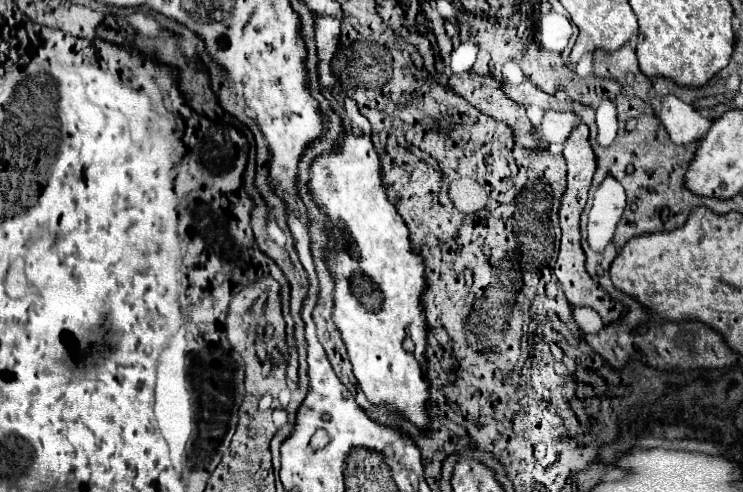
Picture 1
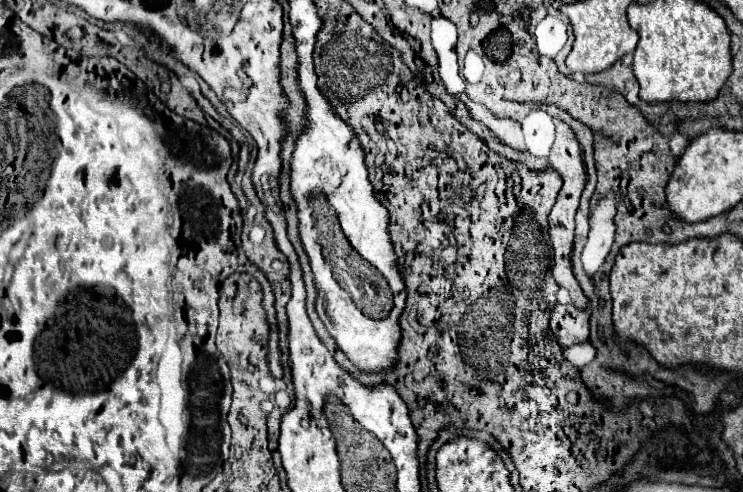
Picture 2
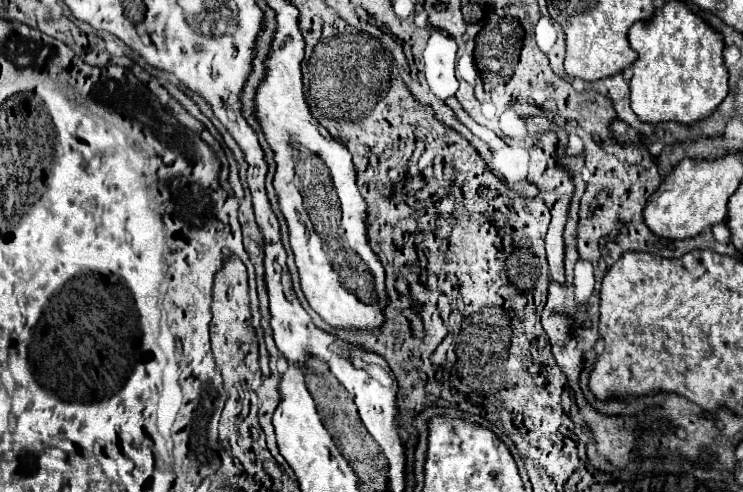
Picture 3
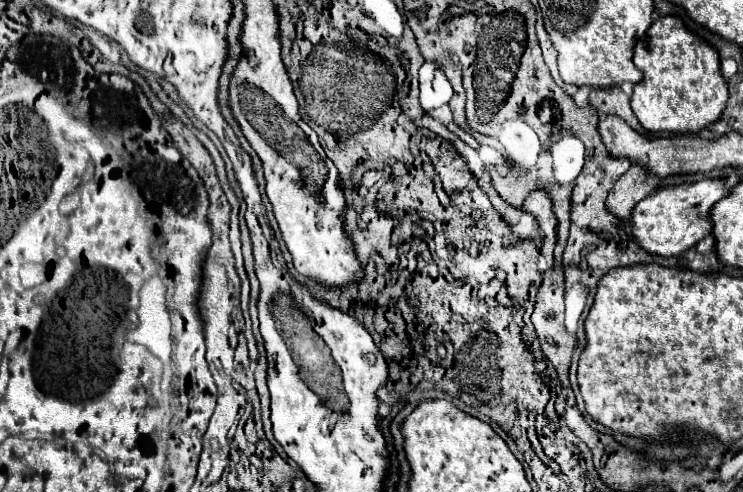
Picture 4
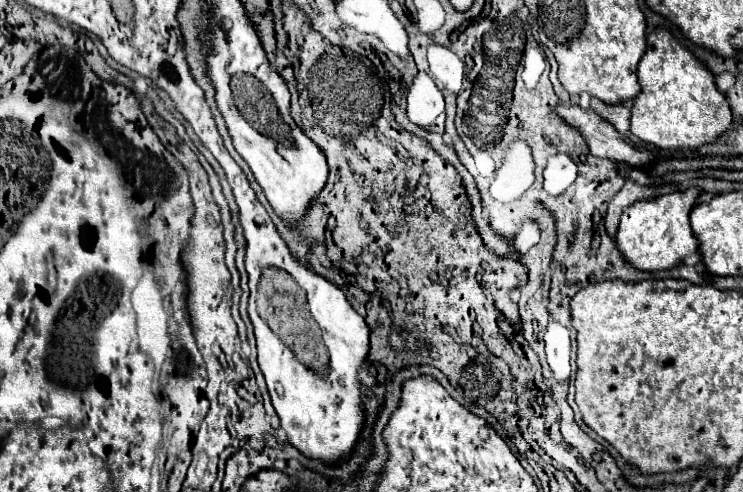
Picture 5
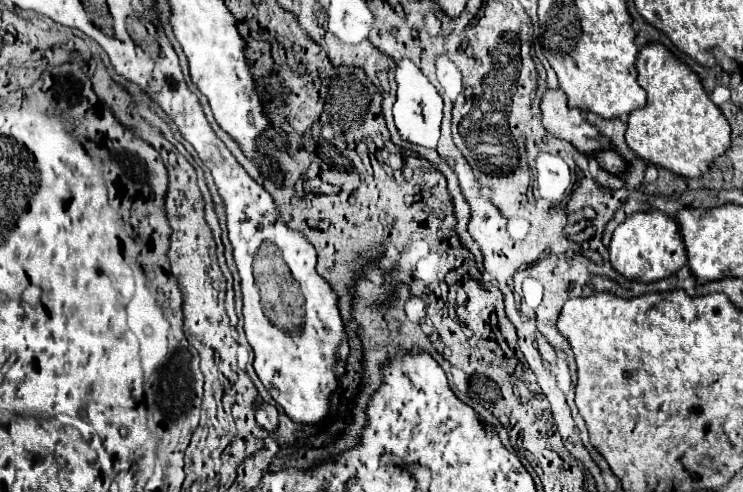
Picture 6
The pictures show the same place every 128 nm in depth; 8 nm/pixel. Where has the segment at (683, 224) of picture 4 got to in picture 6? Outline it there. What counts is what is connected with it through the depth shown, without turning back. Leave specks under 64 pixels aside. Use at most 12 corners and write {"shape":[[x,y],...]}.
{"shape":[[632,212],[610,242],[628,280],[676,274],[686,246],[676,220]]}

